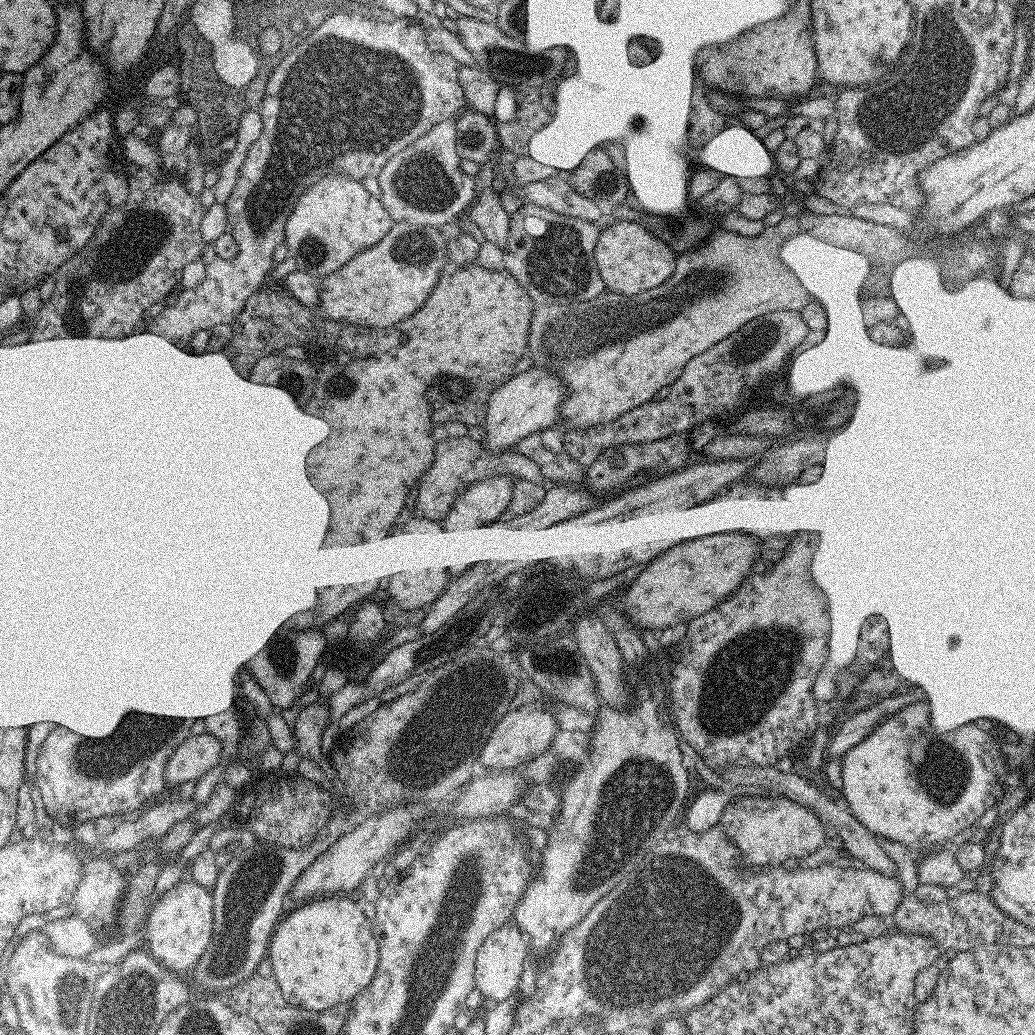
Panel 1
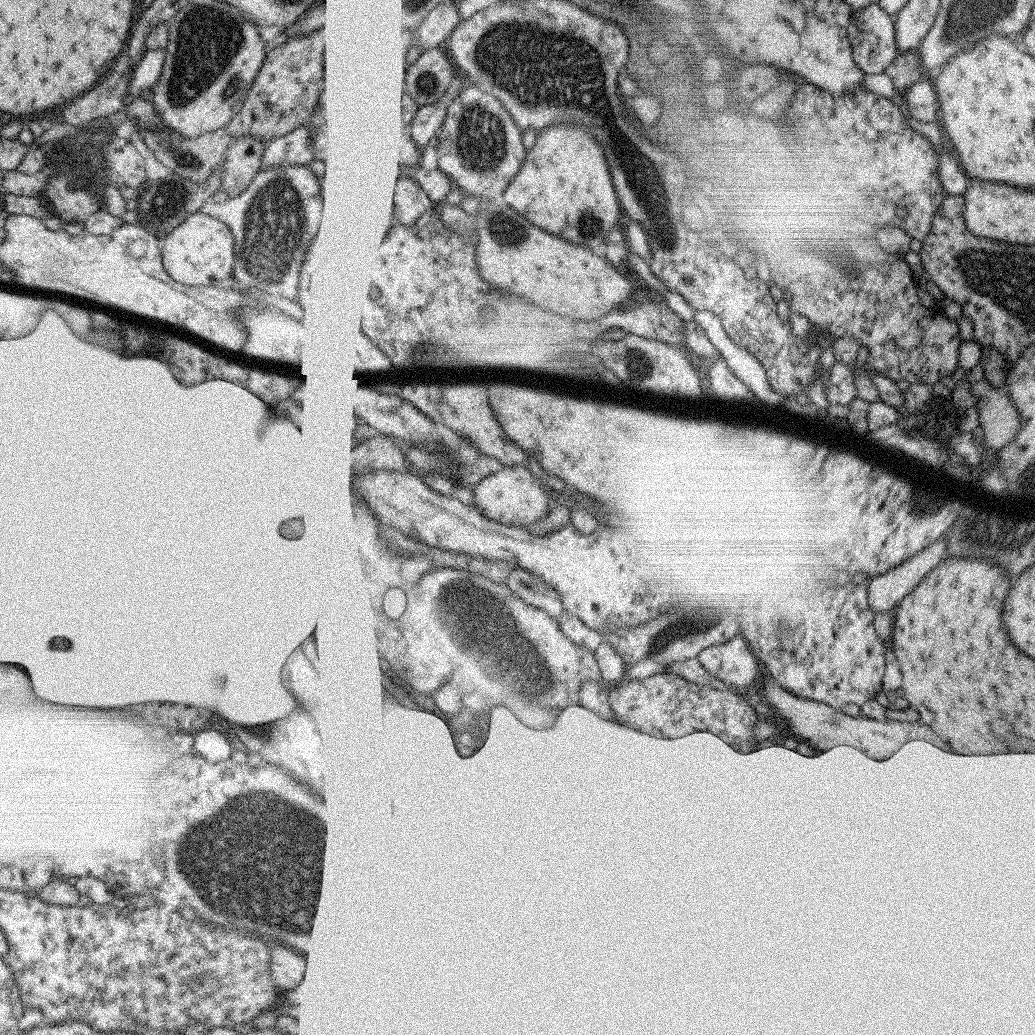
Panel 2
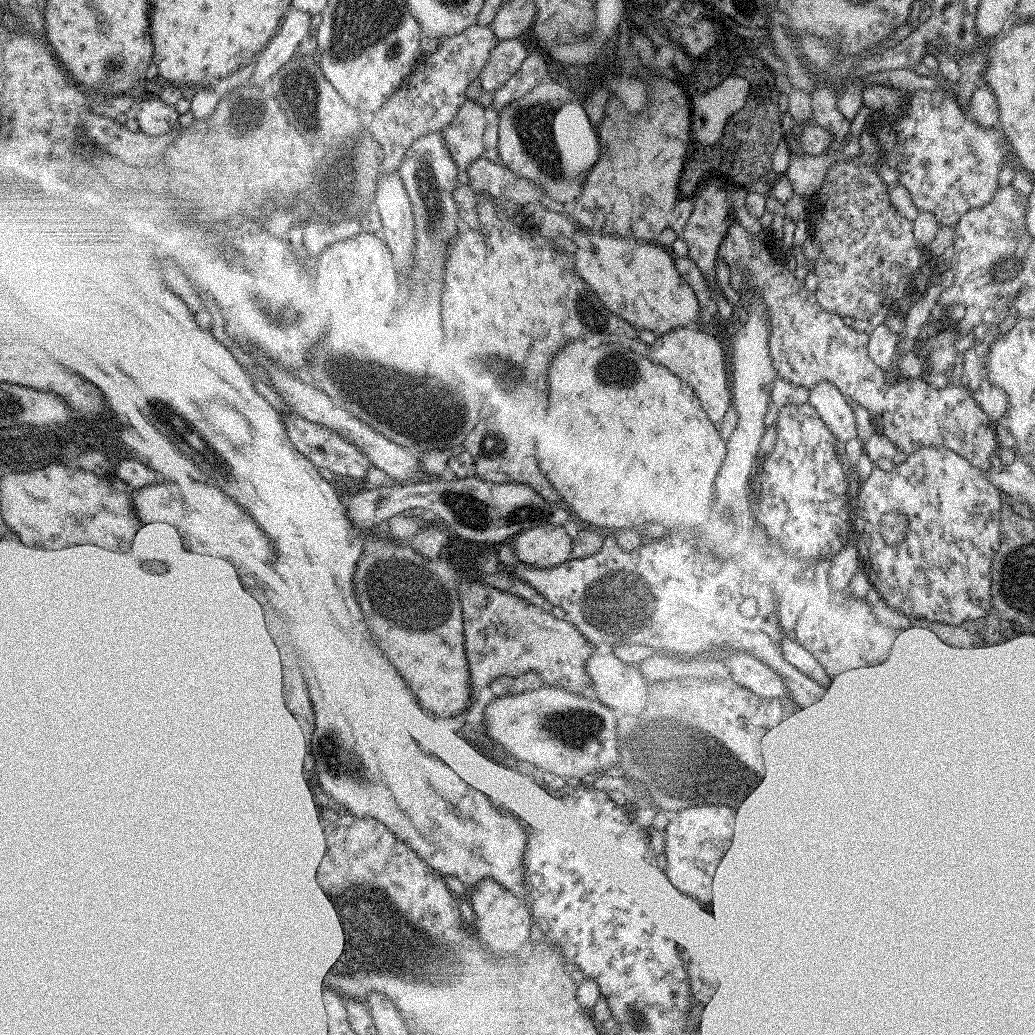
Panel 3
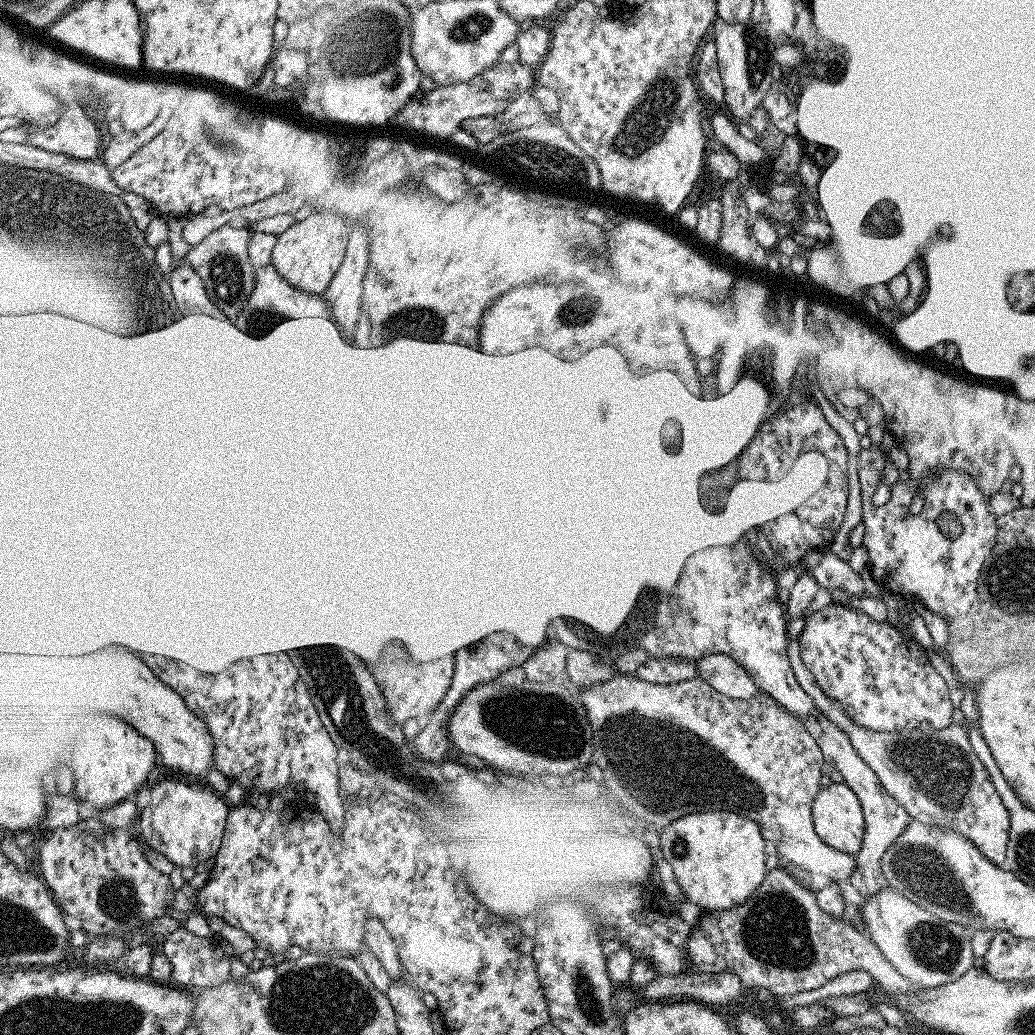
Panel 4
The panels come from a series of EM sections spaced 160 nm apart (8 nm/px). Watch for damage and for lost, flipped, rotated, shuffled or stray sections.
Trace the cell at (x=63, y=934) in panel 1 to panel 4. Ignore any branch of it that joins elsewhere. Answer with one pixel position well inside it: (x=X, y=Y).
(x=885, y=817)

